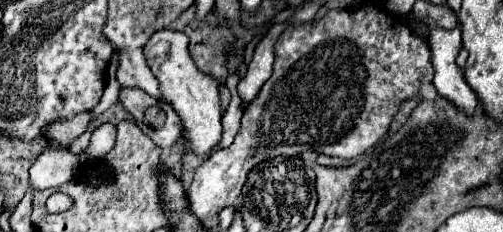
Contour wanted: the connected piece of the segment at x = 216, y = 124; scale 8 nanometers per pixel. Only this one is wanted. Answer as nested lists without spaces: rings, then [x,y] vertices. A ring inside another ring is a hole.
[[[159,30],[155,32],[145,50],[147,64],[151,72],[161,82],[163,94],[167,94],[169,104],[175,108],[183,122],[183,130],[187,132],[187,142],[197,156],[209,156],[213,148],[221,140],[221,100],[219,100],[219,82],[211,76],[205,76],[197,70],[195,62],[187,50],[189,38],[183,32],[175,30]]]

